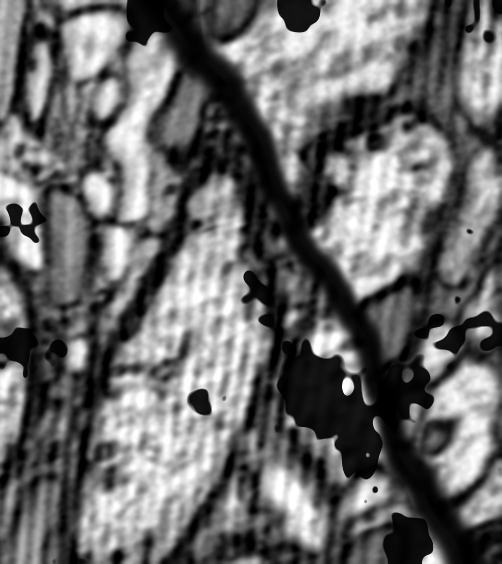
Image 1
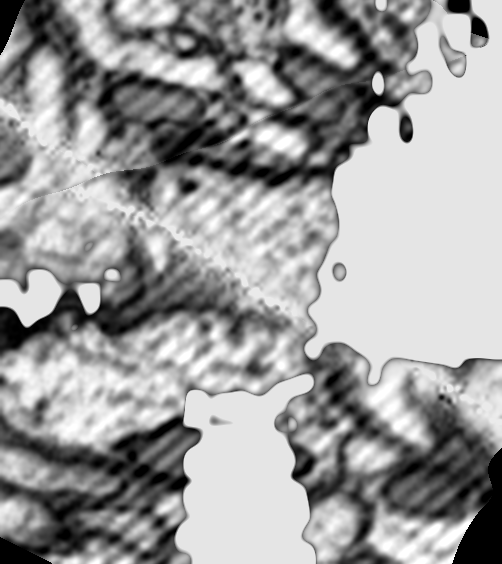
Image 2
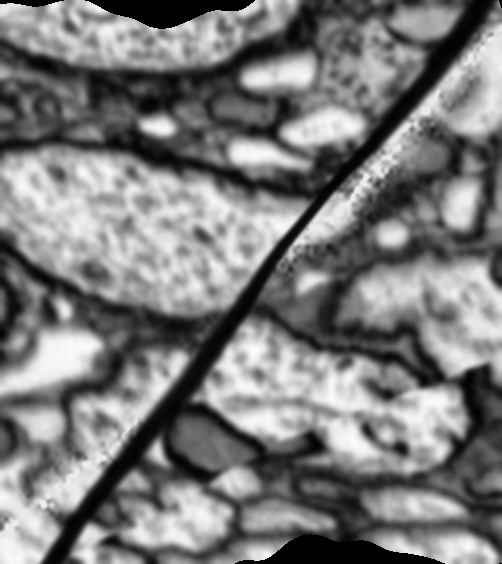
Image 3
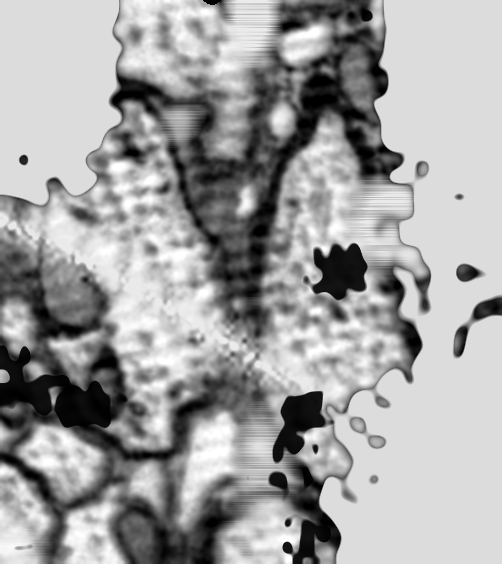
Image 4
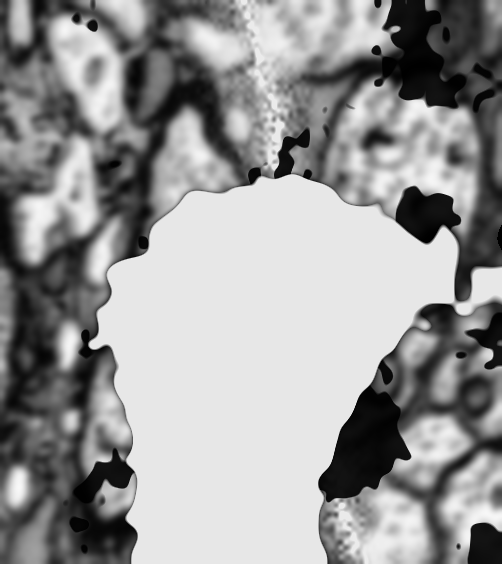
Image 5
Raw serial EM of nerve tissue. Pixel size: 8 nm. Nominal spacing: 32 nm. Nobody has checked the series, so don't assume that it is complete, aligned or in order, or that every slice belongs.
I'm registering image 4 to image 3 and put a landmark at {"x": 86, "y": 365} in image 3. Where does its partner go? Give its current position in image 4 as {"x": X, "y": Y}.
{"x": 204, "y": 434}

